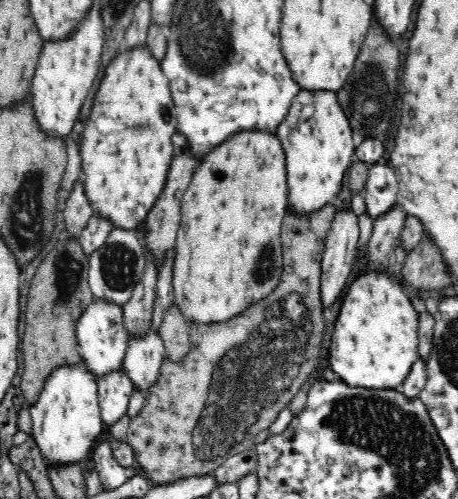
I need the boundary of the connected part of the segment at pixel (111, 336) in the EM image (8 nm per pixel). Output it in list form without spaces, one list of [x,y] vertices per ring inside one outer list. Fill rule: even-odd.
[[[97,299],[81,314],[76,327],[76,342],[81,361],[91,378],[98,382],[121,371],[127,353],[129,336],[123,328],[122,306]]]

